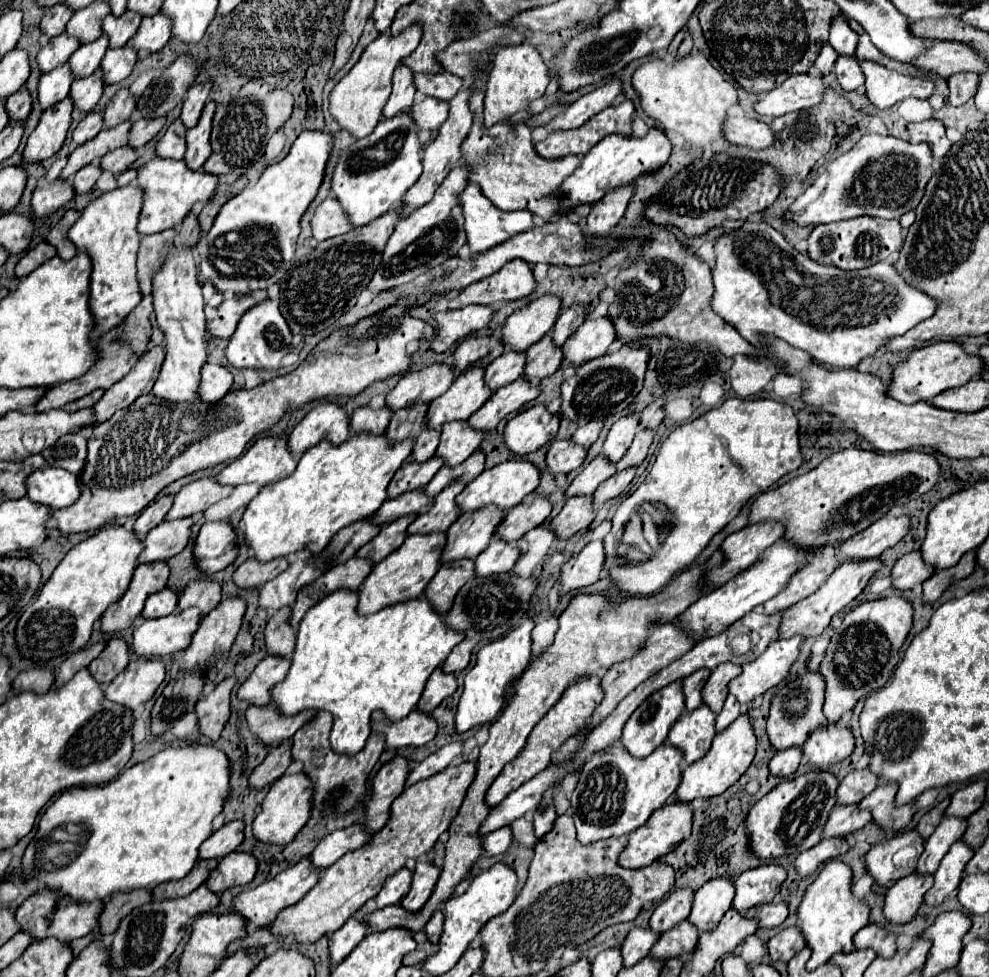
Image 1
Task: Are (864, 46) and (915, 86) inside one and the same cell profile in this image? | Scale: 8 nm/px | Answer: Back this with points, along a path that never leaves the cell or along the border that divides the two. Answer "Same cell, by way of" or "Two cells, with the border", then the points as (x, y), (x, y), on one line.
Two cells, with the border (859, 60), (875, 61), (876, 63), (884, 65), (884, 67), (887, 67), (888, 69), (896, 70), (902, 72), (903, 74), (913, 74)

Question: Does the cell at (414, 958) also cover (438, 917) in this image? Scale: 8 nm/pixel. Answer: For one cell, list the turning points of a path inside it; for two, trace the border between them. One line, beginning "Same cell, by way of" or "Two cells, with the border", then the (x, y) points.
Two cells, with the border (424, 930), (424, 933), (426, 934), (428, 941), (430, 943), (433, 943), (434, 945), (438, 944)

